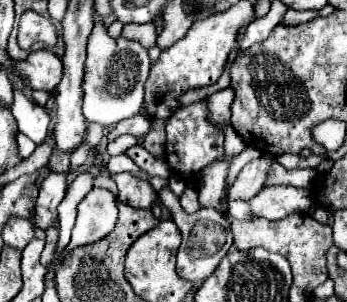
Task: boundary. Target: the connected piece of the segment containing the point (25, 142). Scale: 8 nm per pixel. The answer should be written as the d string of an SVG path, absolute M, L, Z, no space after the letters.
M20 132L17 134L16 140L19 157L22 160L27 159L34 152L36 148L35 143Z

